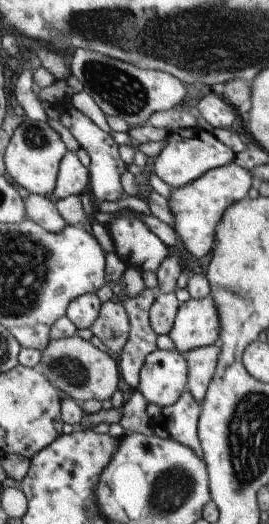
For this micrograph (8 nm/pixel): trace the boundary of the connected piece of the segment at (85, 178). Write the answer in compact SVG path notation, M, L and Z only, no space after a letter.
M67 152L60 165L59 180L52 194L54 200L68 198L72 195L82 195L90 190L91 176L80 158L74 152Z

